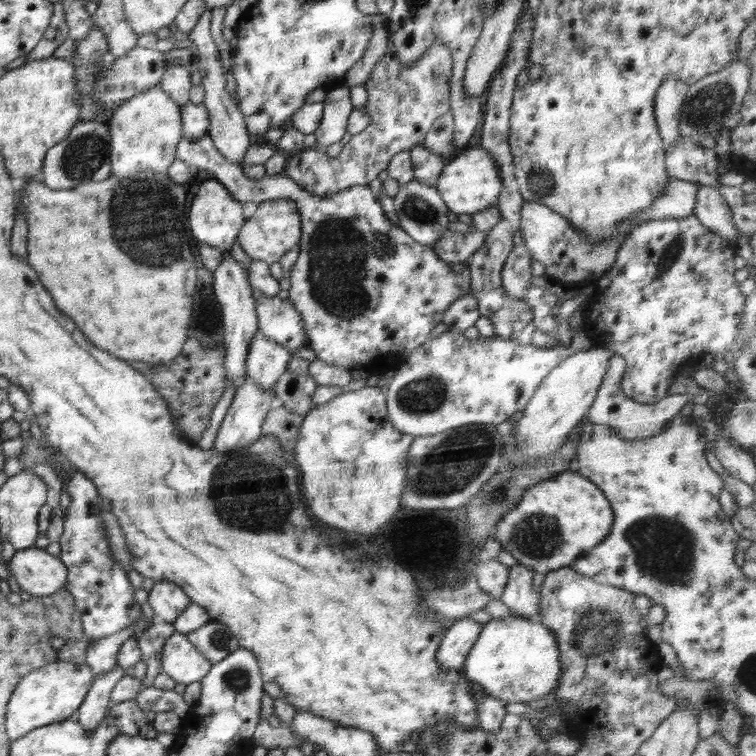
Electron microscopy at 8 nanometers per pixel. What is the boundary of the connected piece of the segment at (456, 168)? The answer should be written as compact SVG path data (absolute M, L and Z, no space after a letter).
M466 147L446 163L434 187L450 211L457 215L472 216L497 205L502 190L502 177L496 159L484 147Z

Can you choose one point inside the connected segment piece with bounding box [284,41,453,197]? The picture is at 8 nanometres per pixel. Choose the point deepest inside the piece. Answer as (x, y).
(403, 102)

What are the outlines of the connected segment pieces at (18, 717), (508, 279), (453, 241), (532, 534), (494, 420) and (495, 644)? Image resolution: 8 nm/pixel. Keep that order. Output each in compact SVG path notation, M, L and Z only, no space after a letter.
M59 660L31 672L32 674L26 674L18 682L6 708L5 730L11 742L42 726L74 717L95 678L94 671L86 662L72 663Z
M524 244L514 246L505 260L501 273L503 290L514 299L524 300L526 288L532 286L531 279L532 258Z
M447 229L432 248L440 259L448 263L470 264L471 257L482 247L485 236L486 233L474 230L461 234Z
M570 470L543 480L532 486L523 497L498 521L492 538L512 553L517 562L535 572L546 574L564 567L570 567L587 551L598 546L610 534L614 524L614 511L605 495L585 476Z
M444 331L440 336L429 336L396 368L394 377L385 388L387 395L388 418L394 428L413 437L440 434L452 428L468 424L500 424L510 419L515 412L526 408L526 404L548 373L576 352L587 350L588 338L584 334L574 333L572 343L568 348L558 344L553 348L539 348L534 344L514 344L501 336L478 337L468 339L463 333Z
M508 616L492 619L474 640L461 667L466 679L480 684L487 695L506 703L529 703L555 694L562 665L558 659L556 633L538 618Z

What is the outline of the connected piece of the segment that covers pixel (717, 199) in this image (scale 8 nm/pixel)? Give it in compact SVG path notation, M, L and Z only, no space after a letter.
M698 184L696 207L693 215L706 229L722 238L728 246L733 245L738 238L738 230L731 209L716 188Z

